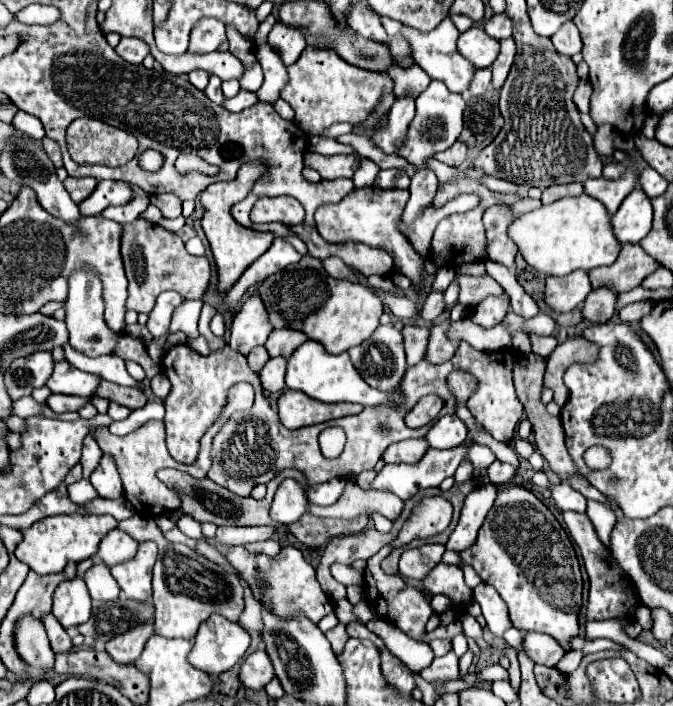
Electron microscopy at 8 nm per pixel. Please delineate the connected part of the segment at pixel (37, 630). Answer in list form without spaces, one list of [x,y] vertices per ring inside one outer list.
[[[22,616],[14,628],[14,646],[20,658],[30,666],[42,668],[44,672],[52,668],[54,652],[40,620],[32,616]]]

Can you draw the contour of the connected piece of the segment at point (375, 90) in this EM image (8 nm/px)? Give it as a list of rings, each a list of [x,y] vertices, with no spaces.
[[[308,44],[300,58],[288,66],[288,74],[290,82],[282,90],[282,100],[292,106],[296,112],[296,124],[300,124],[308,136],[322,134],[336,122],[362,122],[382,100],[382,92],[392,90],[392,78],[388,74],[356,68],[330,48],[320,48],[314,44]]]

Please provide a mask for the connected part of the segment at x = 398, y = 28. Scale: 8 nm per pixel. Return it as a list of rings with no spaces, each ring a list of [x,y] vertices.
[[[446,16],[446,18],[440,22],[440,26],[436,26],[436,28],[434,28],[432,32],[428,32],[428,34],[420,34],[418,30],[412,30],[412,28],[400,24],[400,22],[390,20],[390,18],[382,18],[382,26],[386,28],[388,36],[394,36],[396,32],[402,32],[402,34],[408,38],[408,42],[412,44],[412,50],[414,50],[414,60],[416,60],[416,64],[420,64],[432,80],[444,82],[450,92],[462,94],[464,90],[468,90],[476,68],[474,68],[472,62],[468,62],[468,60],[458,52],[456,40],[458,40],[460,32],[458,32],[458,28],[452,24],[450,16]]]

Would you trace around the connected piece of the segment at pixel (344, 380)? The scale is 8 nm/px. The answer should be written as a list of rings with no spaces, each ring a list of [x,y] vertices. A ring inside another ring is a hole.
[[[306,340],[288,358],[286,388],[300,390],[300,392],[304,392],[310,398],[316,398],[320,402],[360,402],[364,406],[380,406],[380,404],[402,406],[404,404],[404,396],[398,390],[376,392],[374,388],[368,388],[368,384],[364,384],[362,376],[352,366],[348,352],[334,356],[334,354],[324,352],[324,348],[318,342],[312,342],[312,340]]]

